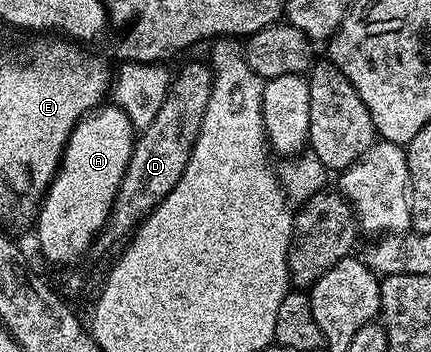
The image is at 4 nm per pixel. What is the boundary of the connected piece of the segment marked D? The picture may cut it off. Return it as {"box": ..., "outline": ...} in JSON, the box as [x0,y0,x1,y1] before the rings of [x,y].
{"box":[107,61,213,238],"outline":[[[193,61],[185,64],[178,73],[174,74],[170,82],[169,93],[165,97],[163,107],[159,107],[159,115],[151,119],[146,129],[140,130],[139,136],[134,140],[131,159],[127,171],[119,183],[119,191],[113,200],[113,210],[109,212],[107,233],[113,237],[128,238],[136,230],[138,224],[153,212],[155,206],[172,191],[186,169],[187,159],[193,149],[194,139],[201,126],[203,115],[206,113],[207,102],[213,86],[212,68],[205,62]]]}

